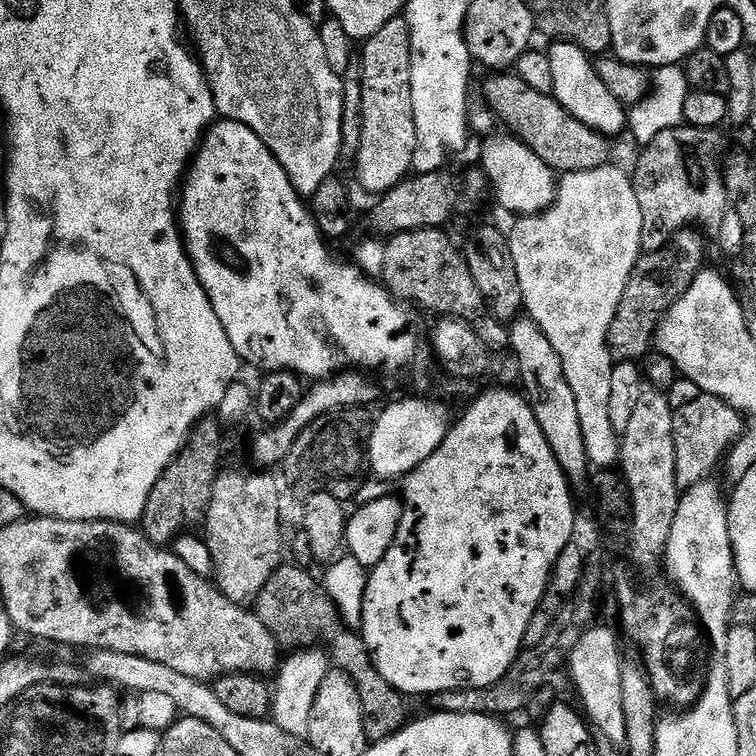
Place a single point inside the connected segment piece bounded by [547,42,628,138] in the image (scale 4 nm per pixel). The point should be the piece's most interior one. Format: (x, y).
(577, 87)

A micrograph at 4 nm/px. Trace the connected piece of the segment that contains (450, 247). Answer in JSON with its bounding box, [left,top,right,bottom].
[383,228,509,354]

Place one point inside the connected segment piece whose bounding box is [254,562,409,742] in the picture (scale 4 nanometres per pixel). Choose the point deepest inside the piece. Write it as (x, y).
(295, 607)

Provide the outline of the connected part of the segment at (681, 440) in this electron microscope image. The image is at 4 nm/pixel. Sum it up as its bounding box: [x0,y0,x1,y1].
[674,394,746,490]

